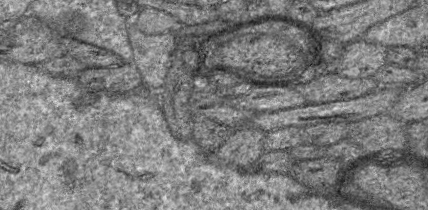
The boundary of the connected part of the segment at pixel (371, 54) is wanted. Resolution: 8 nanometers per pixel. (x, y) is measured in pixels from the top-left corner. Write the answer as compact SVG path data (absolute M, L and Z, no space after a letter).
M362 38L344 45L336 73L351 79L374 77L386 63L387 47Z

